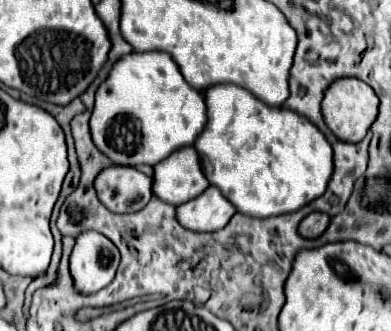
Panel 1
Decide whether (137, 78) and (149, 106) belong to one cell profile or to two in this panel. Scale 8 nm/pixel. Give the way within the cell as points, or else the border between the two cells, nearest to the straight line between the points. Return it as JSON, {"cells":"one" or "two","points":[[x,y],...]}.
{"cells":"one","points":[[139,92]]}

